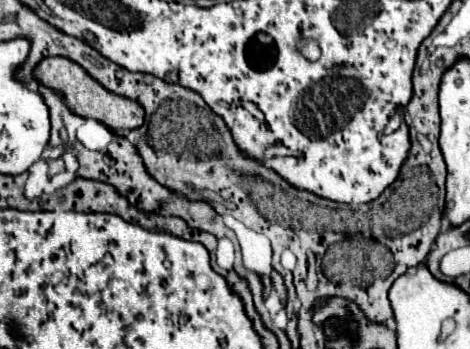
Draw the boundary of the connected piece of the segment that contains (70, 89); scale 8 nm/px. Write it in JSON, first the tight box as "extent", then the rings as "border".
{"extent":[34,57,144,135],"border":[[[46,57],[36,67],[34,75],[42,85],[60,91],[64,95],[64,101],[76,115],[98,119],[118,135],[144,125],[144,109],[140,109],[140,105],[136,105],[136,101],[128,101],[128,97],[108,93],[108,89],[104,89],[98,81],[92,81],[92,77],[88,77],[88,73],[84,73],[84,67],[76,65],[74,61],[68,61],[66,57]]]}

